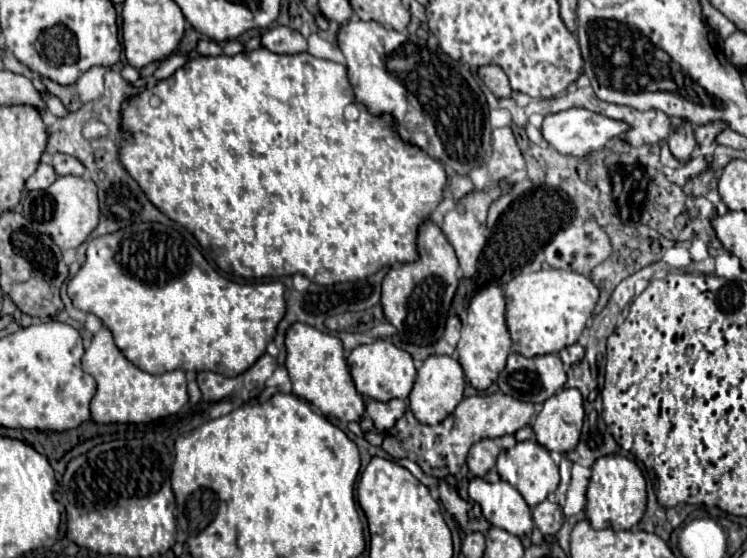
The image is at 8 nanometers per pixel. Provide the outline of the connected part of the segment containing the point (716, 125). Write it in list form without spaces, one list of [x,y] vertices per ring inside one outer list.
[[[710,122],[710,124],[702,124],[702,126],[698,126],[696,128],[696,140],[698,140],[698,144],[700,146],[710,146],[714,140],[716,140],[716,136],[722,132],[722,130],[726,130],[728,128],[728,124],[726,122]]]

